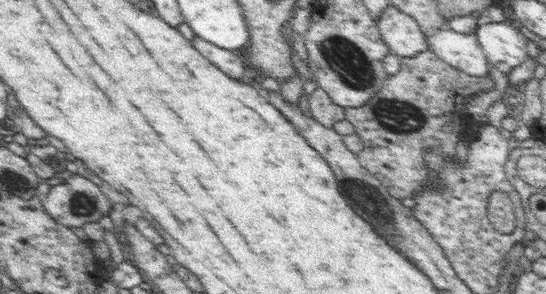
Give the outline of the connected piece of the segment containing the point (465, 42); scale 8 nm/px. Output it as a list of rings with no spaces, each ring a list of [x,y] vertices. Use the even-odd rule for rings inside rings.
[[[446,27],[427,36],[429,50],[440,60],[471,76],[488,76],[488,60],[476,37],[476,29],[458,33]]]

